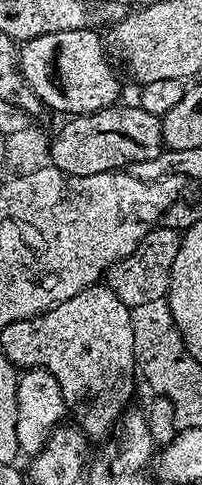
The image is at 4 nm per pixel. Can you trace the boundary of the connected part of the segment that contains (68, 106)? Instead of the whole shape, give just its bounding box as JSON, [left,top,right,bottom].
[20,29,122,115]

